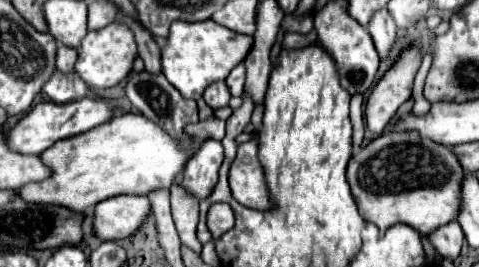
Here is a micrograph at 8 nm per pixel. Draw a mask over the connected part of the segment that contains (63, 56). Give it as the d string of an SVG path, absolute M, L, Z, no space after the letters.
M59 44L59 48L57 48L57 68L71 72L73 66L75 66L75 60L77 60L77 50Z

